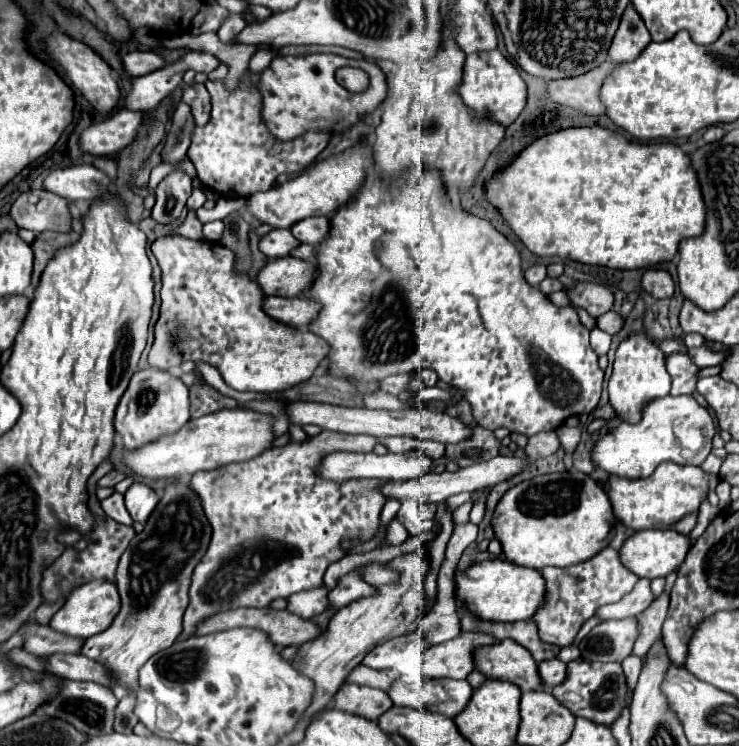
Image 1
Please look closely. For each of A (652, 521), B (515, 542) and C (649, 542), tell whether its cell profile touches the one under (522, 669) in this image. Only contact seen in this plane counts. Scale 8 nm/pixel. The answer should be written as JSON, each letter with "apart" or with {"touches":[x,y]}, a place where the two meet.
{"A":"apart","B":"apart","C":"apart"}

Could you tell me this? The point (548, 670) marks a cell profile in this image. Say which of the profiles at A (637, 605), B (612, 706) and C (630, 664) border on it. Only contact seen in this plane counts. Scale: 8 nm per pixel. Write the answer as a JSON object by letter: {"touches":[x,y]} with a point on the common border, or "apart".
{"A":"apart","B":{"touches":[563,678]},"C":"apart"}

